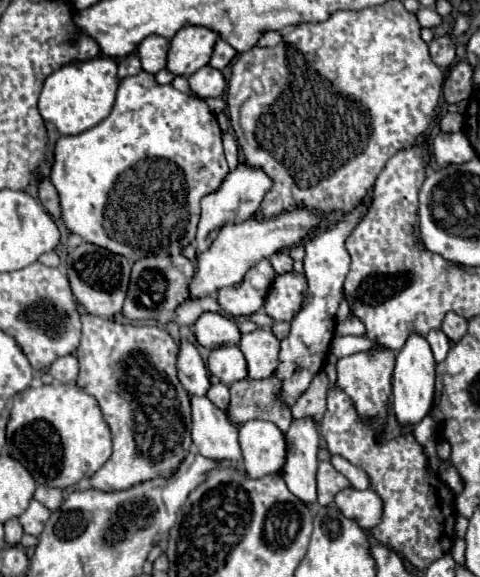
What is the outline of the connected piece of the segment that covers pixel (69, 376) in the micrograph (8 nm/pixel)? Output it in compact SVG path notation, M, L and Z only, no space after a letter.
M76 355L58 357L50 365L50 375L60 383L74 383L76 377L78 377L78 359L76 359Z

